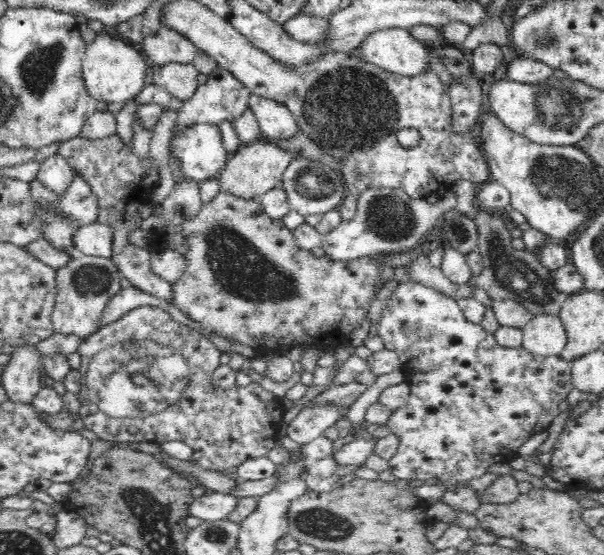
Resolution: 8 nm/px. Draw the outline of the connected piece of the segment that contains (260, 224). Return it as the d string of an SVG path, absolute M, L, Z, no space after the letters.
M218 192L218 196L214 200L210 200L208 204L202 204L200 212L192 218L186 220L180 226L162 226L152 230L151 240L149 241L148 252L152 250L174 249L186 257L186 270L176 282L172 283L173 288L173 305L181 310L186 316L199 322L202 328L205 328L211 334L235 340L240 344L251 346L252 348L278 348L278 346L294 346L294 345L311 345L318 349L326 349L328 347L338 347L339 345L346 345L349 342L352 330L358 330L362 326L362 322L368 316L368 310L374 296L384 286L384 280L380 277L380 268L382 268L382 256L384 253L377 252L368 256L363 256L349 261L335 261L324 255L323 257L316 257L311 251L306 252L296 245L293 231L285 227L282 219L270 218L265 212L264 207L259 199L244 200L238 198L229 192Z

